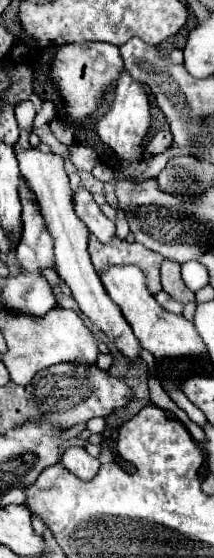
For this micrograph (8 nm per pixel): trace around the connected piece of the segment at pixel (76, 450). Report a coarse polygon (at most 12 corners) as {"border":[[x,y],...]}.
{"border":[[68,447],[60,463],[80,479],[92,479],[100,461],[84,447]]}

